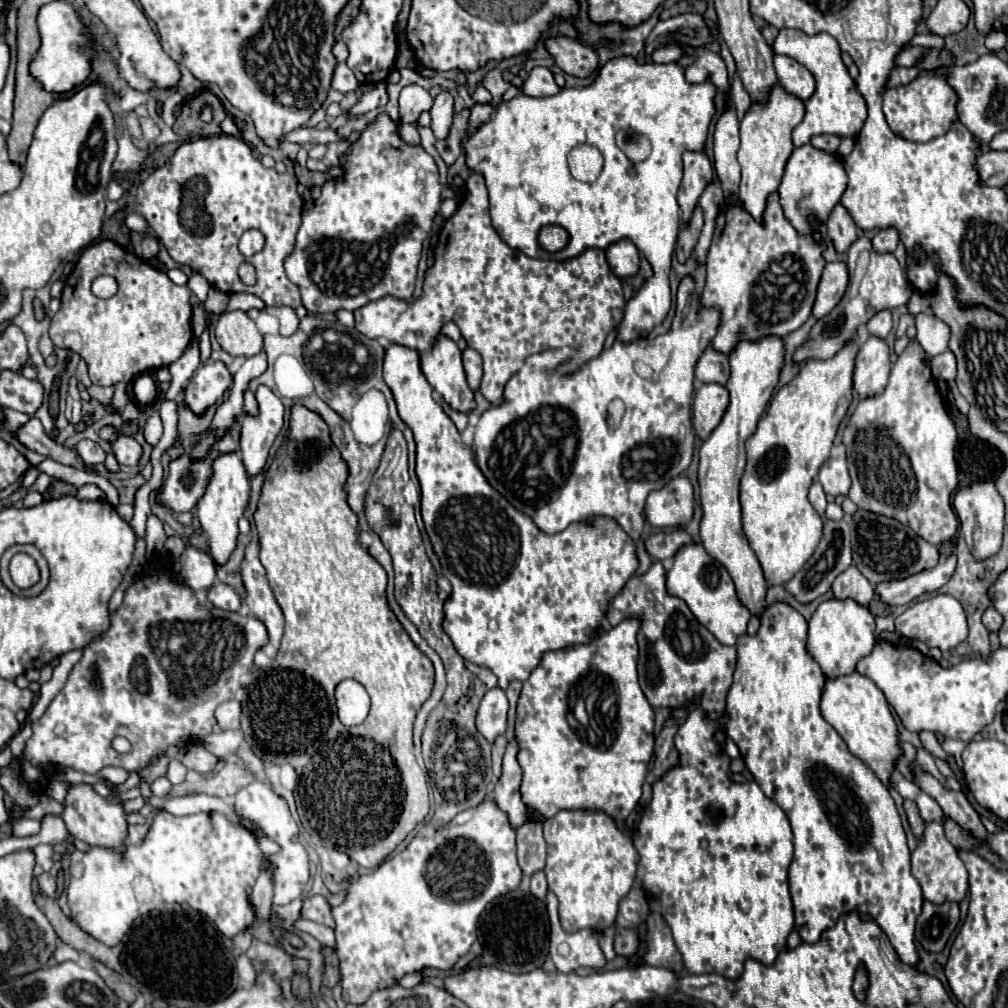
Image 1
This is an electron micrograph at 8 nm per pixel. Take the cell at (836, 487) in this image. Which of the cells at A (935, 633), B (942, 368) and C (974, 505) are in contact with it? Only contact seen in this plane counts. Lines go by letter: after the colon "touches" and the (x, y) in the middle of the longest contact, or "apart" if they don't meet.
A: apart
B: apart
C: apart

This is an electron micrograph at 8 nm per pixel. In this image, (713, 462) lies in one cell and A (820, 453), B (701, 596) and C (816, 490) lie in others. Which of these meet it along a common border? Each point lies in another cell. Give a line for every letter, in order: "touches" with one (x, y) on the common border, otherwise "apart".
A: touches (738, 492)
B: touches (729, 575)
C: apart

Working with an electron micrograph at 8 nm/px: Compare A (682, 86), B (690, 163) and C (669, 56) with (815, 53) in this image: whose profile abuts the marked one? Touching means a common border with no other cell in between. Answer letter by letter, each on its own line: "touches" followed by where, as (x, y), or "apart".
A: apart
B: apart
C: apart

